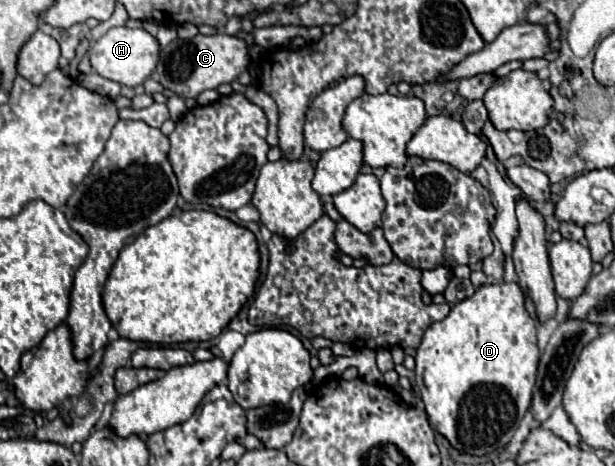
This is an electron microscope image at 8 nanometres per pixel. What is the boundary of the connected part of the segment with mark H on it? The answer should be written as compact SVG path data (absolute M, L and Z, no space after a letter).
M112 27L104 37L100 37L88 51L92 69L120 85L136 87L142 85L156 69L160 59L160 43L144 29L130 29L130 27Z

